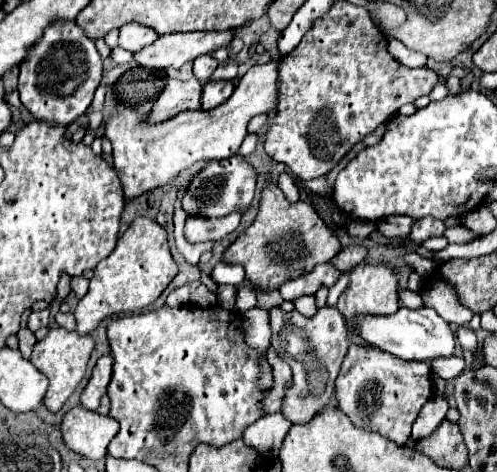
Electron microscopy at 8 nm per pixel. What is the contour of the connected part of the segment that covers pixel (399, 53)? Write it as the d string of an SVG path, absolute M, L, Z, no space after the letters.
M389 39L389 51L405 67L423 67L427 63L425 55L407 49L403 43L399 43L399 39Z

